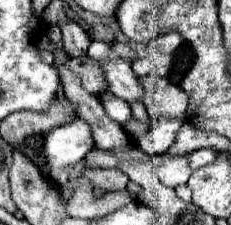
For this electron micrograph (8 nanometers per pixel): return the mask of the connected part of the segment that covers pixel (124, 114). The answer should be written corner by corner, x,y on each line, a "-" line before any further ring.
108,88
100,94
100,98
102,98
102,102
104,102
106,114
108,114
114,122
118,122
120,126
126,126
126,124
130,122
132,112
130,112
130,108
128,108
128,104
126,104
124,100
120,100
120,98
116,98
114,94
110,94

